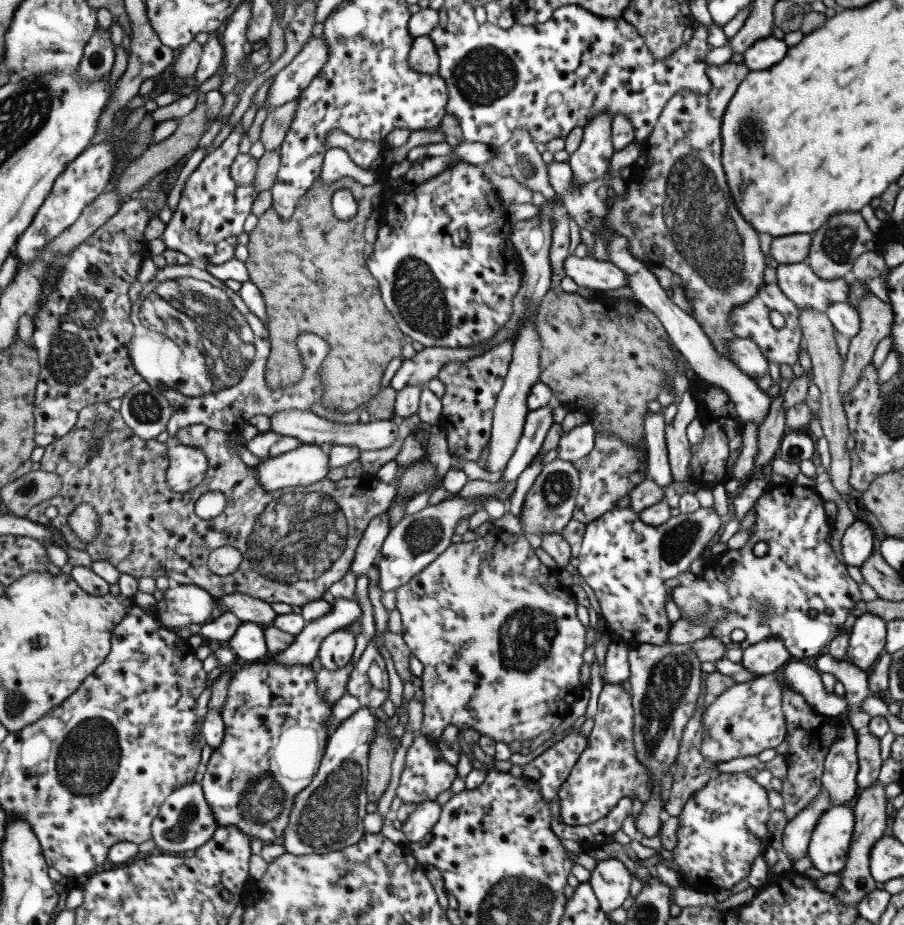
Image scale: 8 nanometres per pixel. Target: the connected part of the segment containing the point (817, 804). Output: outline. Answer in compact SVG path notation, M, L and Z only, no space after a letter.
M822 788L805 810L798 813L793 820L789 820L784 830L783 844L792 863L804 857L817 821L821 814L831 807L833 806L830 803L830 793L828 789Z

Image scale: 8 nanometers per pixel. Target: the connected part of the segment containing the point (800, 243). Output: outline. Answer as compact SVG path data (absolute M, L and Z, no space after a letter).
M812 233L778 236L772 239L770 258L774 258L778 264L806 262L810 244Z

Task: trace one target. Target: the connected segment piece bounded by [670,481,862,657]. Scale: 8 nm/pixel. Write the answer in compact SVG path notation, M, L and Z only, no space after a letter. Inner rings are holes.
M790 481L768 487L754 504L756 521L750 528L750 540L742 548L728 549L705 558L703 570L696 574L691 585L673 583L670 599L677 605L676 613L680 619L688 619L692 623L710 623L710 636L720 639L726 647L732 644L732 630L740 628L746 634L740 643L743 650L772 637L784 641L791 656L820 654L838 636L846 618L862 600L859 584L848 575L847 565L836 557L830 544L833 525L828 521L824 503L825 500L818 495L815 487ZM762 540L768 544L768 550L764 556L758 557L754 554L754 545ZM810 610L816 610L816 617L810 616Z

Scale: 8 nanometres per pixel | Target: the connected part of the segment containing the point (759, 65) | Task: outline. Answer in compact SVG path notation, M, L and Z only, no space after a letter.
M766 36L756 40L743 52L743 62L751 71L764 70L778 64L787 53L788 46L784 39Z

